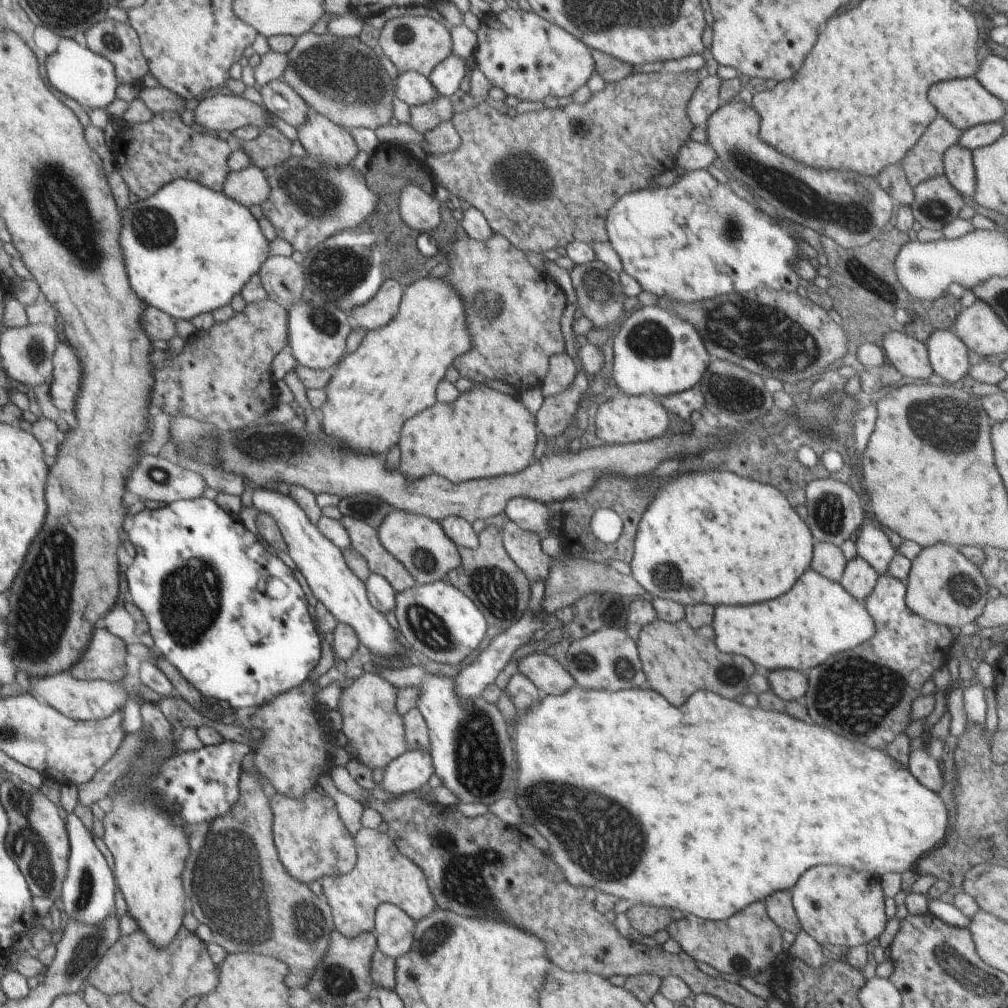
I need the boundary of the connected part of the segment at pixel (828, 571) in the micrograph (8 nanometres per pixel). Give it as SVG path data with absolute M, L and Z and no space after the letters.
M815 541L811 570L834 583L840 583L847 564L848 561L840 547L831 543Z

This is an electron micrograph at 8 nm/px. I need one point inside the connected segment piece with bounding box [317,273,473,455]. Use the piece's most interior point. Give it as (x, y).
(393, 375)

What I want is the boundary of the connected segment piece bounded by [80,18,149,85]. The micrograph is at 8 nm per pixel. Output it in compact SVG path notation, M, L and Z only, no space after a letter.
M106 18L88 28L80 41L115 67L120 85L141 80L149 73L138 34L131 25Z

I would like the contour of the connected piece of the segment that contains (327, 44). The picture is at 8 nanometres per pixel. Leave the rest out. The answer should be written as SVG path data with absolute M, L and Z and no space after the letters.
M309 32L299 37L294 48L287 54L290 65L284 72L283 80L292 86L310 108L348 130L357 127L374 130L390 123L393 118L395 95L392 66L388 66L388 62L380 62L370 42L360 40L358 37L338 37L329 32L322 36Z

